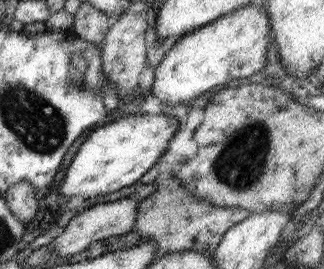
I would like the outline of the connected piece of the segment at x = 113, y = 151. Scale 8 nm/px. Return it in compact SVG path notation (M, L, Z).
M141 110L139 114L129 114L117 122L97 128L82 143L72 159L59 193L70 198L83 196L88 199L135 184L145 173L151 171L177 130L179 119L165 113L149 114Z

